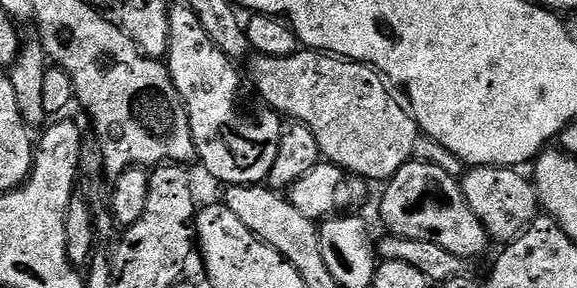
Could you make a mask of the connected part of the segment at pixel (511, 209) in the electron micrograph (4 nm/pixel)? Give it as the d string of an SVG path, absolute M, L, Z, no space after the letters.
M480 165L467 173L470 174L466 178L463 176L460 181L462 194L468 201L468 207L472 207L472 215L476 215L476 219L480 219L480 223L486 228L486 236L491 242L515 241L531 221L539 216L540 206L534 182L529 176L521 177L517 168Z

